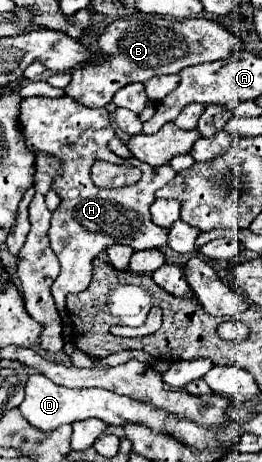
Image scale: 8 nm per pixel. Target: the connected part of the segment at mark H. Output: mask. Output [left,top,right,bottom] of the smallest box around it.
[20,97,176,315]

